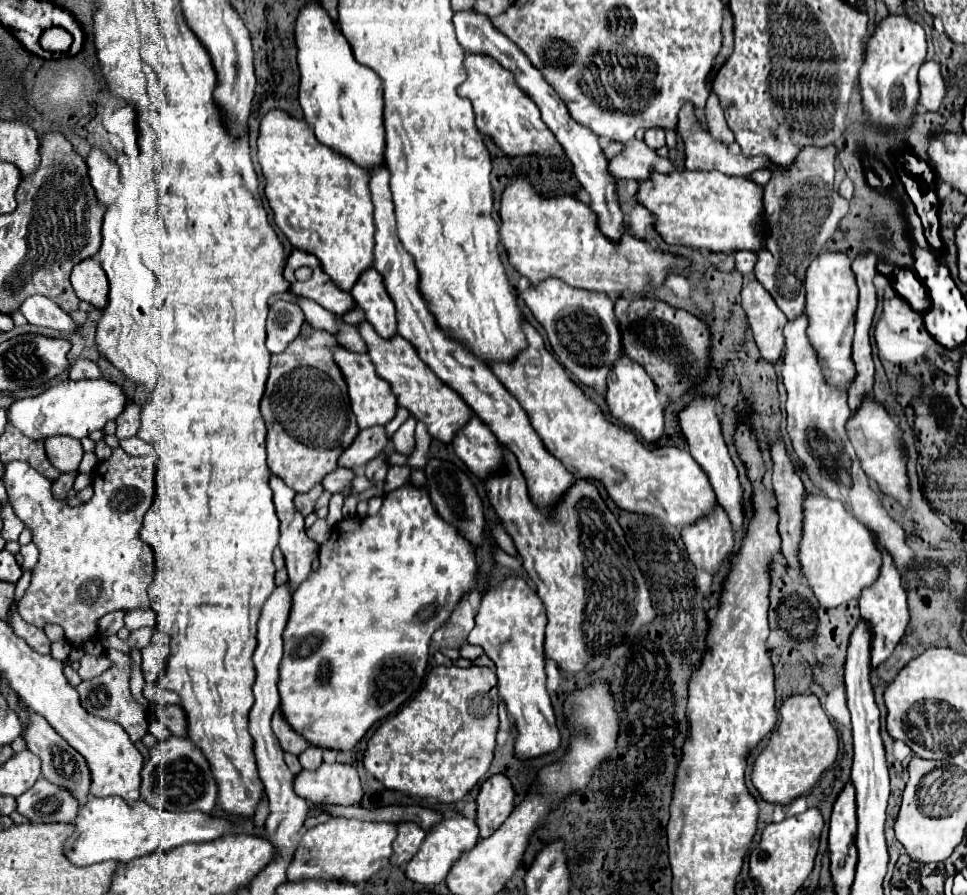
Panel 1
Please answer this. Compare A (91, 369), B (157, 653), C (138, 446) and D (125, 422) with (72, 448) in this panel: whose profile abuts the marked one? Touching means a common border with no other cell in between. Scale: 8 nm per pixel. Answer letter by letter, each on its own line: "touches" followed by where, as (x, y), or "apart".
A: apart
B: apart
C: apart
D: apart

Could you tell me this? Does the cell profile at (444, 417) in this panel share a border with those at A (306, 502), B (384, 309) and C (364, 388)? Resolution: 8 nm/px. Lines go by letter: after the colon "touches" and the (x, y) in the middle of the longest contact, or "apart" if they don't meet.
A: apart
B: touches (378, 332)
C: touches (382, 378)

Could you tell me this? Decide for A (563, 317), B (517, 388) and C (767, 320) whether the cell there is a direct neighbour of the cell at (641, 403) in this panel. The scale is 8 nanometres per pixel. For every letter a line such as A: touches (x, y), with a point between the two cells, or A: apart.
A: touches (610, 373)
B: touches (631, 430)
C: apart

